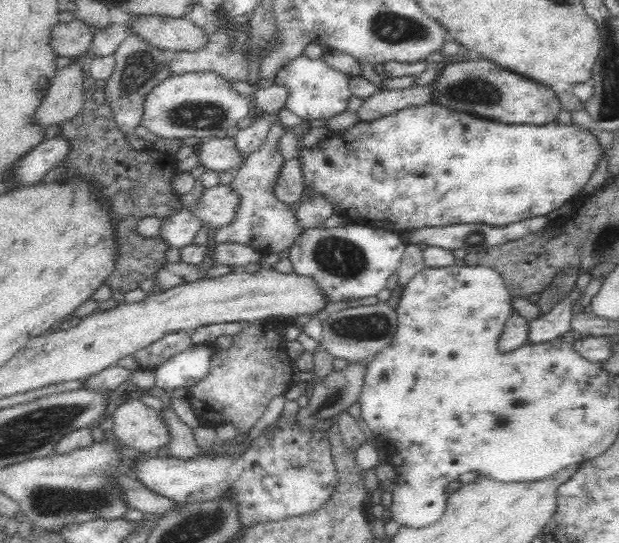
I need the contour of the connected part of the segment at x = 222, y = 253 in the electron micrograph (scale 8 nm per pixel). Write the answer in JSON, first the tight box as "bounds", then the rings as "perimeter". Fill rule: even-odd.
{"bounds":[212,243,262,267],"perimeter":[[[220,243],[214,246],[212,266],[245,267],[249,263],[260,263],[262,256],[261,251],[251,245]]]}

